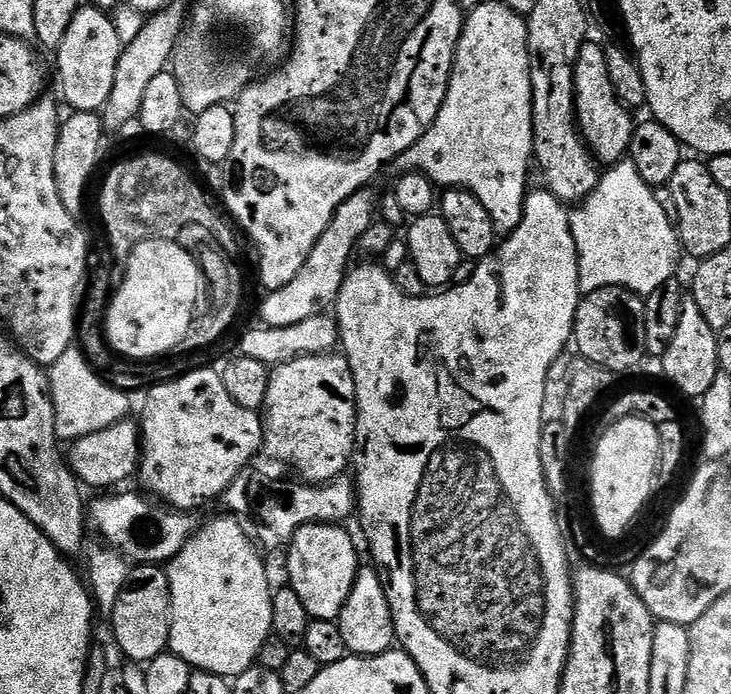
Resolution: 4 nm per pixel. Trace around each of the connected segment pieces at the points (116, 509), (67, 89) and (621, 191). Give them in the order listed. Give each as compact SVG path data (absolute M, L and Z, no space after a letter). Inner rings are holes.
M139 491L119 492L101 495L104 497L93 504L91 501L90 524L100 531L100 536L104 539L101 541L137 565L160 566L171 562L193 534L194 523L192 524L191 518L188 517L191 515L187 511L170 508L167 504L157 502Z
M82 6L66 30L60 47L55 49L56 68L60 71L60 88L69 109L78 112L99 113L114 90L114 78L120 53L122 33L113 17L105 9L95 6Z
M625 158L611 165L601 175L595 190L583 203L571 209L568 221L572 227L578 254L581 293L587 294L603 288L629 288L637 296L647 298L654 290L658 290L658 286L662 286L662 282L677 275L678 233L670 219L669 209L664 209L652 192L655 191L638 174L634 162Z

